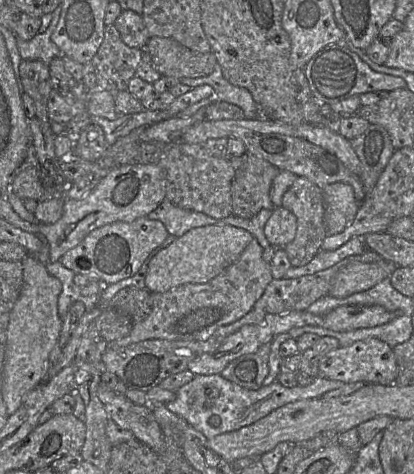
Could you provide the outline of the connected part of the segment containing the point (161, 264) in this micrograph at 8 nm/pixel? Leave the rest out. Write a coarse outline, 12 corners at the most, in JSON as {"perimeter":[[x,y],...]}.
{"perimeter":[[189,226],[152,258],[145,288],[206,283],[235,262],[249,232]]}

